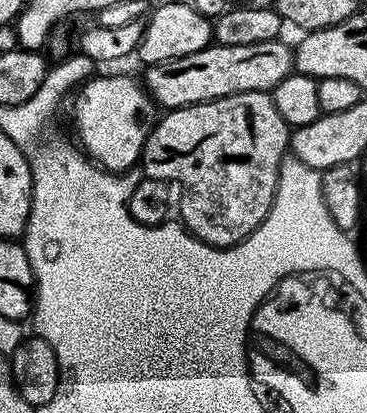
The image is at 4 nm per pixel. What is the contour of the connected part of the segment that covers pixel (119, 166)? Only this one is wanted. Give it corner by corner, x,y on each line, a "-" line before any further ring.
100,75
85,80
75,93
76,101
72,104
72,120
76,123
75,139
89,160
107,172
124,174
132,167
137,167
140,152
144,149
146,124
144,128
140,111
144,108
146,92
128,76

